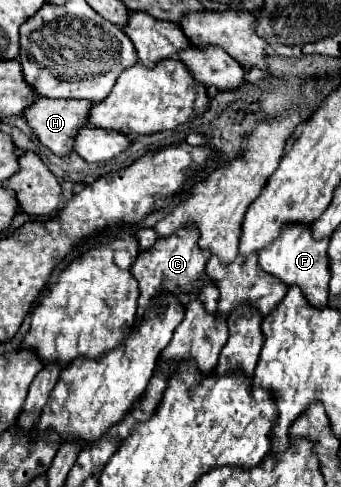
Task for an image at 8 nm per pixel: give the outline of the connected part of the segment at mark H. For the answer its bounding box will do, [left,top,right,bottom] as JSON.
[22,98,90,156]

